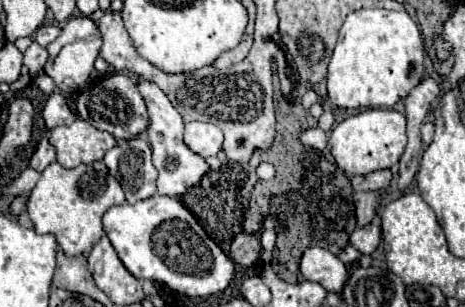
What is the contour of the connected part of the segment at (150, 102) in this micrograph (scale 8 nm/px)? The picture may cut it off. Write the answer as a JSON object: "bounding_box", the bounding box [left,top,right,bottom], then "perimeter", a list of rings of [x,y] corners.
{"bounding_box":[137,79,209,197],"perimeter":[[[137,79],[137,81],[139,81],[139,93],[143,95],[143,99],[147,103],[147,111],[149,111],[147,135],[149,135],[149,143],[151,143],[151,149],[153,149],[153,165],[159,171],[157,193],[179,197],[189,187],[193,187],[201,181],[201,177],[209,171],[209,165],[201,155],[197,155],[195,151],[191,151],[185,145],[185,141],[183,141],[185,123],[183,123],[181,115],[177,113],[177,109],[167,99],[167,95],[159,87],[155,87],[155,83],[149,83],[149,81],[143,81],[143,79]]]}

